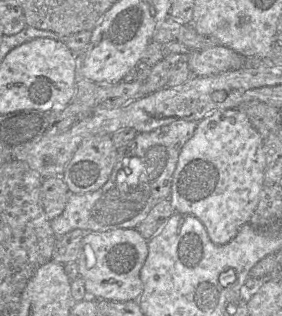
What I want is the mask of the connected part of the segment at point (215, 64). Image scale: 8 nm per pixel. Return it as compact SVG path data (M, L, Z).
M216 44L200 50L192 50L187 60L192 75L216 75L243 66L243 58L234 50Z

